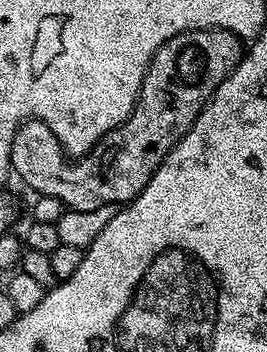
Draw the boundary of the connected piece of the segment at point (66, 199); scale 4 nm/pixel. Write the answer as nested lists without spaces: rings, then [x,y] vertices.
[[[204,28],[198,32],[184,32],[171,38],[155,53],[153,61],[149,63],[133,113],[115,130],[108,132],[88,154],[72,162],[57,146],[41,148],[38,152],[31,153],[29,161],[25,164],[26,186],[34,188],[37,196],[59,198],[59,202],[69,210],[93,211],[108,204],[128,205],[145,189],[147,182],[151,182],[155,170],[167,158],[169,151],[189,133],[198,114],[205,109],[205,103],[230,76],[233,67],[241,61],[242,55],[242,41],[226,28]]]

